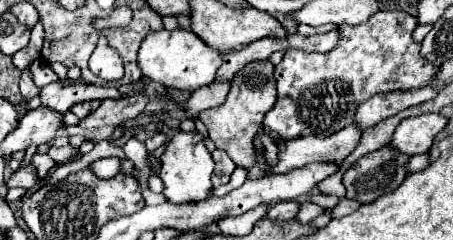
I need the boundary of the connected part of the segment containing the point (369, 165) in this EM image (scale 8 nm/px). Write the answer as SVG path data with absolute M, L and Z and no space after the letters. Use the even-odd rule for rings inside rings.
M384 145L378 151L360 157L344 173L346 197L370 203L380 195L398 189L408 175L408 161L410 155L396 151L392 145Z

